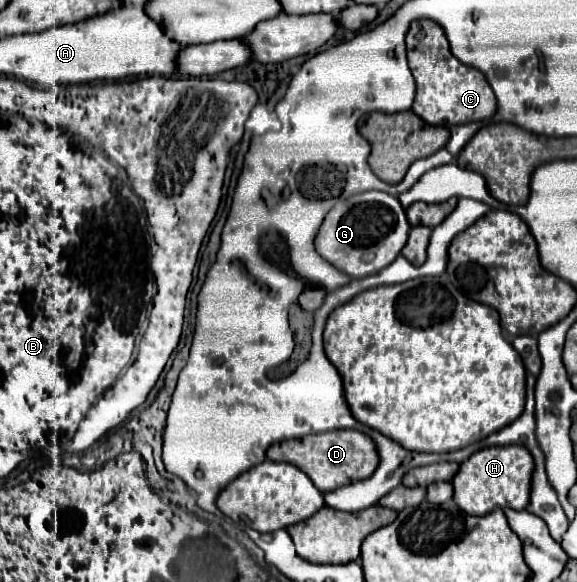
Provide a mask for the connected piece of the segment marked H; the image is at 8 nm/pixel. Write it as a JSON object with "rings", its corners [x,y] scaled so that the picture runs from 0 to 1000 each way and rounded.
{"rings":[[[847,766],[820,784],[813,784],[795,811],[785,821],[789,835],[789,863],[806,880],[823,887],[841,887],[858,873],[875,873],[875,866],[889,876],[910,876],[920,852],[920,818],[927,808],[927,794],[920,777],[910,766]]]}

